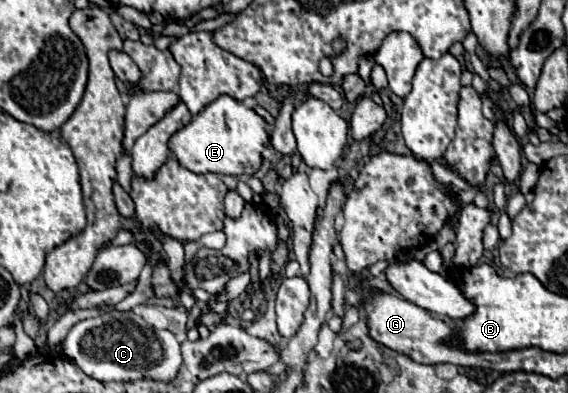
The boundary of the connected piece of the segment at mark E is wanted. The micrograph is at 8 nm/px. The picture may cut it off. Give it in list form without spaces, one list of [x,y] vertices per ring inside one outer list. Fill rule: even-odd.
[[[220,95],[170,139],[172,153],[186,169],[218,175],[254,175],[262,165],[262,149],[268,145],[266,121],[230,95]]]

